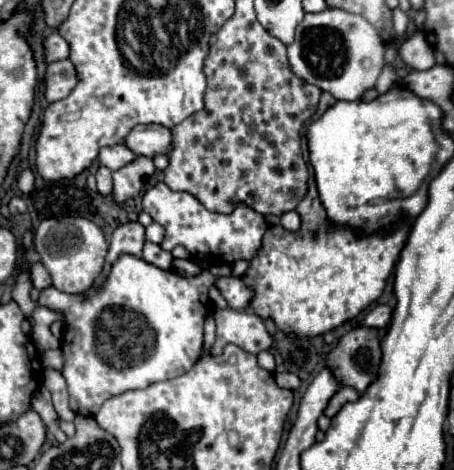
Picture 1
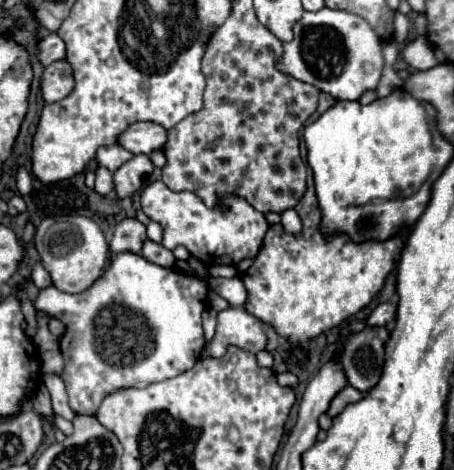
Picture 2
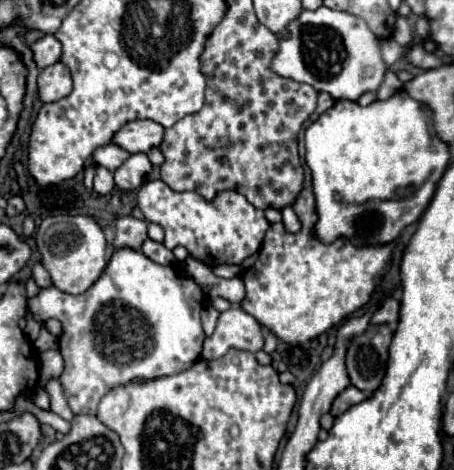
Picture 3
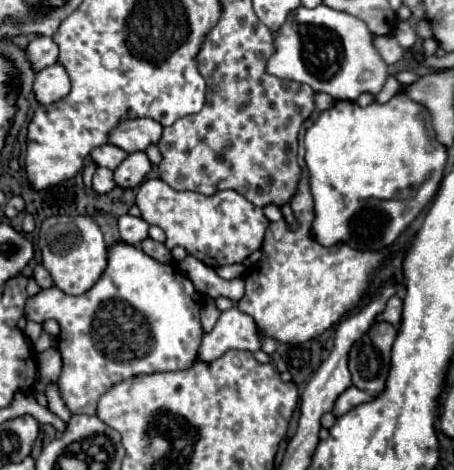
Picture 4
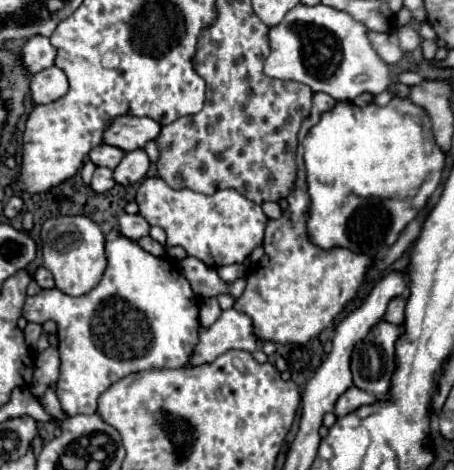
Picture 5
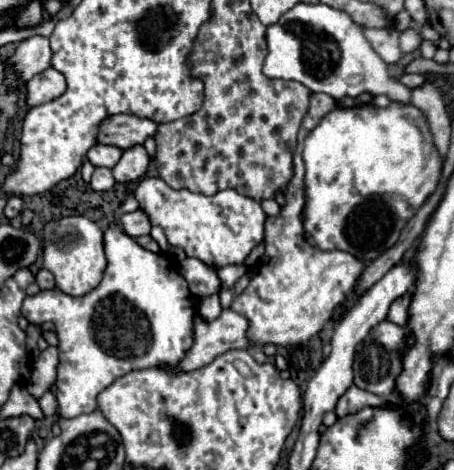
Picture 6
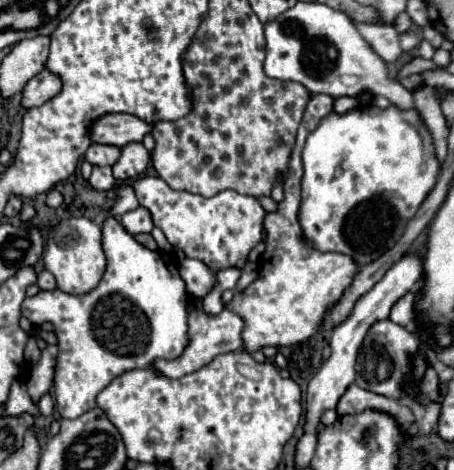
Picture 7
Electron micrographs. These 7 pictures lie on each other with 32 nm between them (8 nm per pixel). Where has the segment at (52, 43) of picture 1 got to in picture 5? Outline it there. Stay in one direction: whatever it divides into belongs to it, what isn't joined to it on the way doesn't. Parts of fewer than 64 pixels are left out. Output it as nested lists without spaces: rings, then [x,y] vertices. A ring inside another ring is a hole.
[[[34,36],[30,42],[24,44],[22,48],[22,60],[28,68],[30,74],[36,74],[44,68],[50,68],[56,60],[56,48],[52,46],[50,38],[46,36]]]

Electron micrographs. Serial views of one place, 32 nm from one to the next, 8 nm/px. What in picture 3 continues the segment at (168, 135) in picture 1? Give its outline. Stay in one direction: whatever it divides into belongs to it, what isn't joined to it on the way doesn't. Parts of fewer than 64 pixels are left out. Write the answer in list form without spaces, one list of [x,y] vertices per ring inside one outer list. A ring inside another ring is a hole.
[[[134,120],[116,134],[114,144],[128,150],[130,154],[138,154],[160,146],[162,140],[164,140],[164,128],[160,124],[152,120]]]

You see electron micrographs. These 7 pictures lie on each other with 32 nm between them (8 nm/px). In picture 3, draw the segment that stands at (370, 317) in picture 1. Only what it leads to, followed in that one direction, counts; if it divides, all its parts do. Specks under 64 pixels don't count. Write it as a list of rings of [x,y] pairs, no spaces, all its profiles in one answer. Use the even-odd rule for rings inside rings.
[[[388,298],[384,304],[380,304],[380,308],[372,314],[370,324],[390,324],[394,326],[398,320],[398,300]]]

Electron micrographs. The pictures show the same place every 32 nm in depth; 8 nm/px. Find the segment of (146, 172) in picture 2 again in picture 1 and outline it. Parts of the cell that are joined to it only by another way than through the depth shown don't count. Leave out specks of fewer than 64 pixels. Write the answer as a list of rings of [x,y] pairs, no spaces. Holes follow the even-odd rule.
[[[138,156],[132,164],[120,168],[114,172],[114,190],[112,190],[112,196],[116,202],[126,202],[134,196],[138,196],[144,186],[146,186],[146,180],[152,178],[154,174],[154,164],[152,160],[144,158],[144,156]]]

